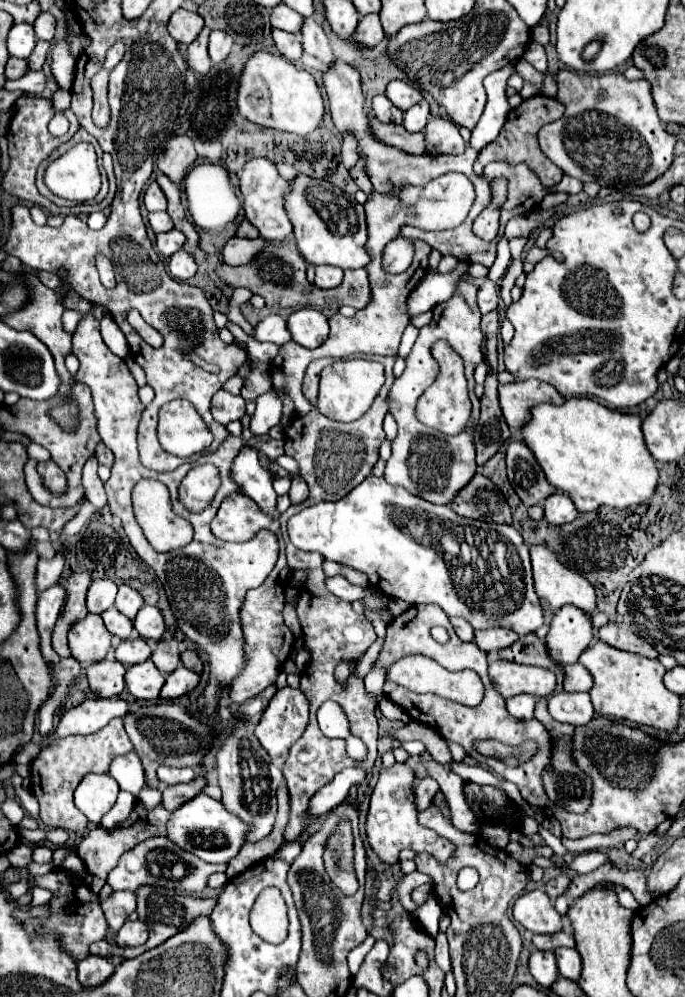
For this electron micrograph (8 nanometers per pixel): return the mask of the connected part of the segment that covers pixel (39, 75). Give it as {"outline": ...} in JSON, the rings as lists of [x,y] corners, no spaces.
{"outline":[[[29,71],[27,75],[23,75],[21,79],[15,79],[15,81],[7,81],[5,83],[5,89],[7,91],[25,91],[25,93],[33,93],[33,95],[39,95],[43,89],[45,89],[45,73],[43,71]]]}

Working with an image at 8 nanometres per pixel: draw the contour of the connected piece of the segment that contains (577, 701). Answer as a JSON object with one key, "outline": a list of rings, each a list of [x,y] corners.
{"outline":[[[561,691],[549,697],[549,713],[561,723],[587,725],[593,719],[593,705],[589,693]]]}

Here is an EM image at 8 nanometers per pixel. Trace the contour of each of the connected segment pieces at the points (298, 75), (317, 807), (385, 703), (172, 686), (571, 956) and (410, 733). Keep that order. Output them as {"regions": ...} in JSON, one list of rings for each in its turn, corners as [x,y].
{"regions":[[[[265,51],[255,53],[247,61],[237,91],[237,107],[241,115],[245,115],[249,121],[261,127],[287,131],[295,135],[307,135],[315,131],[325,115],[323,97],[313,75],[305,69],[295,67],[289,59]]],[[[351,767],[343,769],[341,773],[335,775],[331,785],[325,785],[313,799],[311,799],[311,819],[321,817],[323,813],[331,811],[333,807],[341,805],[353,785],[361,785],[367,779],[367,771],[361,767]]],[[[383,697],[381,701],[379,701],[379,711],[383,713],[383,717],[387,717],[387,719],[391,719],[391,721],[401,721],[401,723],[409,723],[411,721],[411,715],[407,715],[407,711],[403,711],[399,705],[395,705],[391,699],[387,699],[387,697]]],[[[179,665],[165,681],[163,689],[161,689],[161,697],[163,699],[177,699],[181,695],[191,693],[197,685],[199,685],[199,675],[195,675],[191,669]]],[[[567,947],[555,949],[555,957],[561,977],[577,981],[581,975],[581,955],[577,953],[577,949],[567,949]]],[[[411,721],[409,725],[405,725],[403,729],[397,731],[397,739],[401,739],[401,741],[419,739],[419,741],[423,741],[423,743],[427,745],[427,749],[429,749],[429,753],[431,753],[431,757],[433,757],[435,761],[439,761],[439,763],[443,763],[443,765],[451,763],[451,753],[449,753],[449,749],[447,749],[445,741],[441,739],[441,735],[439,735],[433,727],[429,727],[429,725],[425,725],[425,723]]]]}

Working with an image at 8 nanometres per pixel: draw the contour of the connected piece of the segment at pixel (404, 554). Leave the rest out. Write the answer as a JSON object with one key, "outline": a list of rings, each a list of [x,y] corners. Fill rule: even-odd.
{"outline":[[[369,475],[341,501],[317,503],[303,509],[289,519],[287,533],[297,549],[319,551],[325,559],[367,573],[373,587],[377,575],[377,585],[387,597],[397,597],[411,605],[437,603],[447,615],[467,619],[473,629],[507,627],[517,635],[527,635],[543,625],[543,609],[533,589],[529,549],[515,527],[459,517],[451,507],[413,497],[403,487],[389,485],[383,477]],[[411,511],[425,511],[429,519],[441,523],[449,521],[455,526],[471,527],[475,535],[471,563],[465,565],[459,561],[459,571],[451,571],[451,563],[447,563],[443,555],[437,555],[433,547],[425,547],[409,537],[403,531],[399,513],[409,515]],[[489,545],[495,545],[495,551],[489,551]]]}

